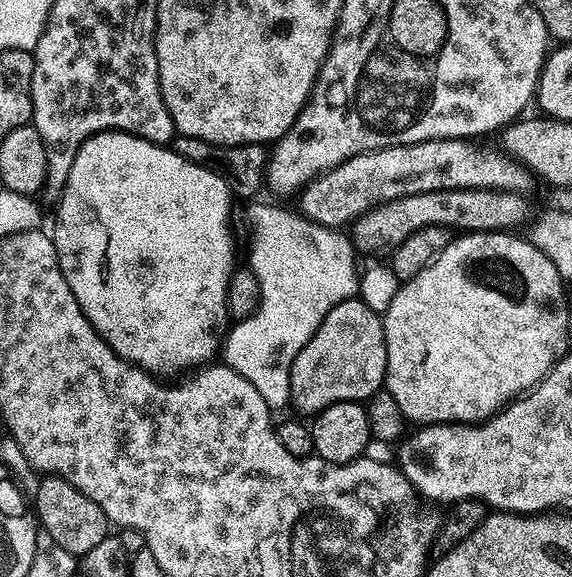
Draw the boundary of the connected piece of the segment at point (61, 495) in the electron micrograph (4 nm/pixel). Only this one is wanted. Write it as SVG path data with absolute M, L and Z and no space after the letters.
M45 476L41 480L38 491L34 495L36 510L34 516L39 528L51 539L53 545L62 547L62 551L71 553L73 557L80 559L84 554L94 551L94 547L110 533L110 522L107 515L78 487L71 485L61 477Z

